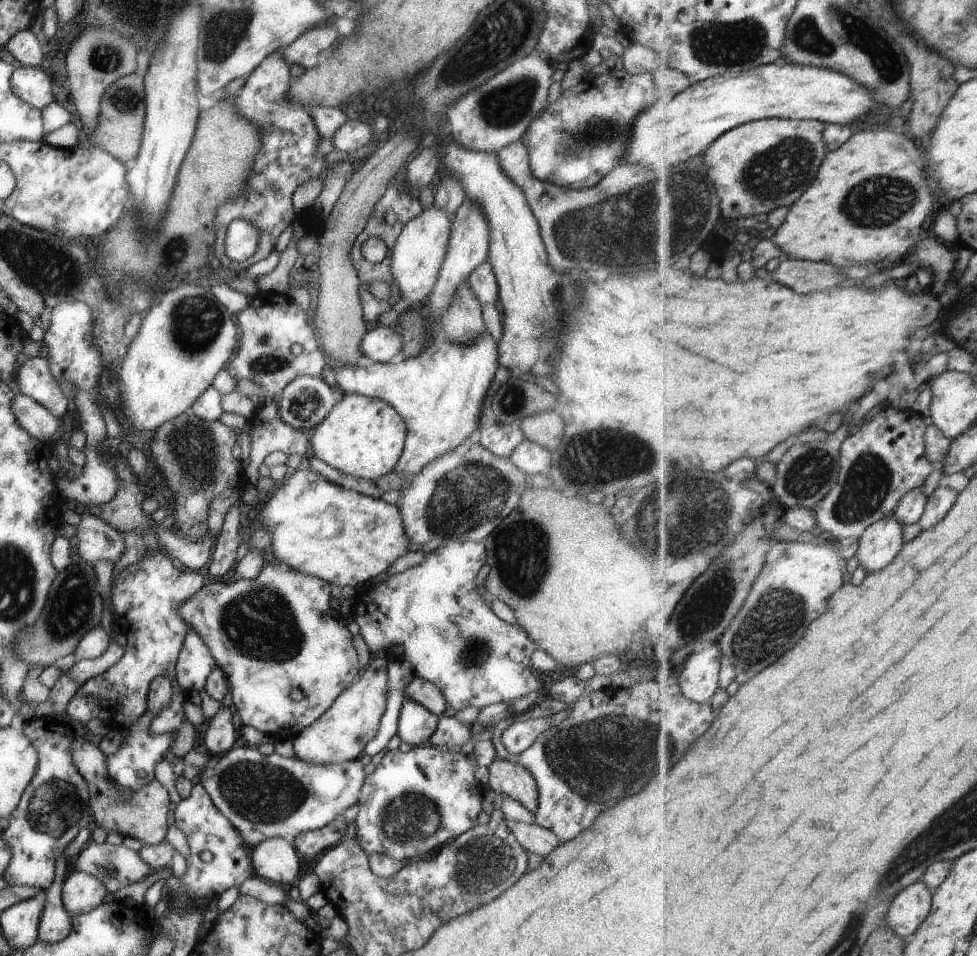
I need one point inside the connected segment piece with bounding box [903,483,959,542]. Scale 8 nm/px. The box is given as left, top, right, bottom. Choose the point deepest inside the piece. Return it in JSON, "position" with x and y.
{"position":[943,498]}

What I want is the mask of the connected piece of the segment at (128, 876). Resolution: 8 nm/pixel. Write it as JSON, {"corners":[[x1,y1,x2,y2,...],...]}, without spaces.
{"corners":[[90,843,68,862,69,871,83,871,94,876,113,893,119,888,141,881,153,872,135,850,123,845]]}

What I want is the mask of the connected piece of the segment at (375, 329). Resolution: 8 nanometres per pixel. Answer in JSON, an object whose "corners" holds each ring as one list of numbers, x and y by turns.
{"corners":[[371,325,359,343,362,356,377,363,387,363,401,351,401,335,393,327]]}

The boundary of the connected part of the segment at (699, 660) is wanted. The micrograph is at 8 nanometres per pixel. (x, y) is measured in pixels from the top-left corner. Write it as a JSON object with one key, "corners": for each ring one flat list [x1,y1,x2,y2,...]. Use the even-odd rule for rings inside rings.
{"corners":[[717,646,687,654,685,660,668,666,677,672,683,694,697,703,709,703,710,698,720,689,721,650],[677,666,679,670,675,670]]}

